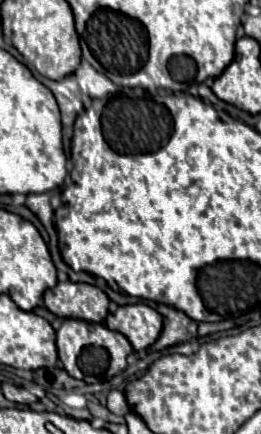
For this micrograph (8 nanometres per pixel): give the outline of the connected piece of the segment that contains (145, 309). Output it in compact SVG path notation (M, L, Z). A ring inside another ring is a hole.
M144 303L122 305L106 317L106 327L122 333L132 347L140 351L158 339L162 331L162 317Z

